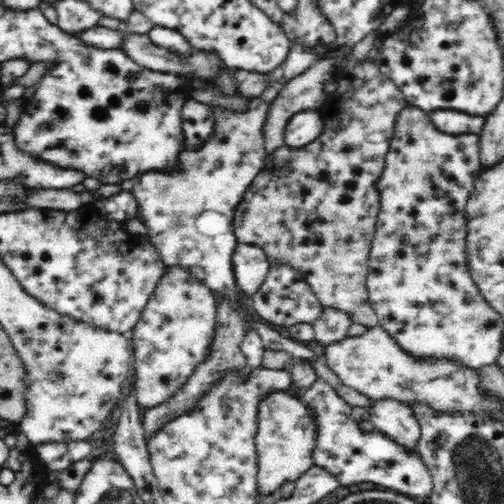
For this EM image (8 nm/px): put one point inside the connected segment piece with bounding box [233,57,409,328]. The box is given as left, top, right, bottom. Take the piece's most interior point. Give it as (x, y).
(307, 207)

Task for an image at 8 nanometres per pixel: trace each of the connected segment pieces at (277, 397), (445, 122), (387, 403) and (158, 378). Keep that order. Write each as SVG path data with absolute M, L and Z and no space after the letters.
M275 389L274 392L264 393L258 402L258 432L254 436L254 446L258 461L257 487L260 496L269 495L272 490L280 488L284 482L294 482L302 474L313 467L313 450L317 443L317 421L308 412L308 407L296 400L294 393L286 394L284 390Z
M454 110L432 111L428 115L439 132L449 135L478 135L485 124L485 118L482 116L472 116Z
M380 399L371 402L368 409L369 420L375 426L375 434L388 437L408 451L416 451L421 428L413 410L406 403L394 399Z
M167 267L158 281L153 296L135 324L133 334L133 366L136 370L135 390L137 401L143 409L165 403L196 368L209 358L213 337L217 335L217 294L202 281L191 278L184 267Z

